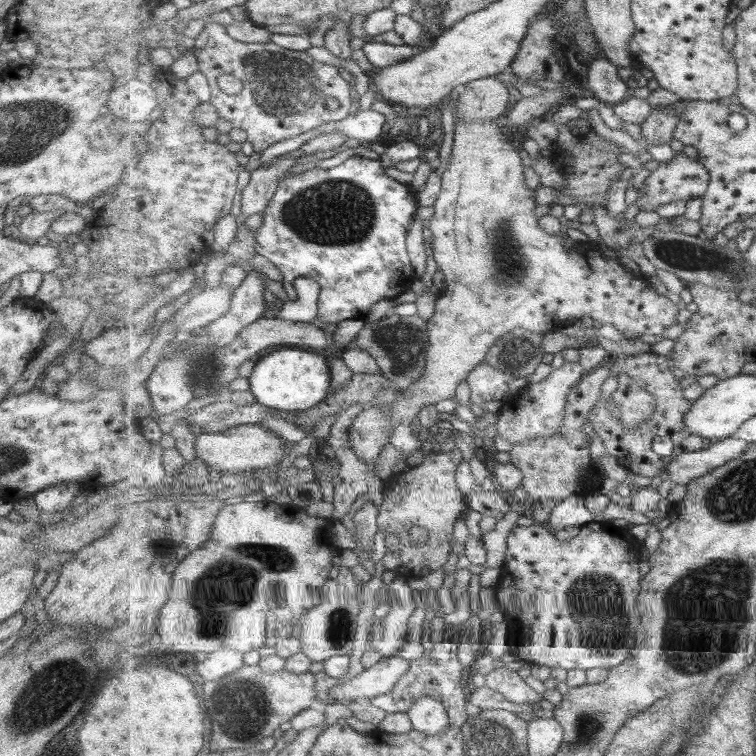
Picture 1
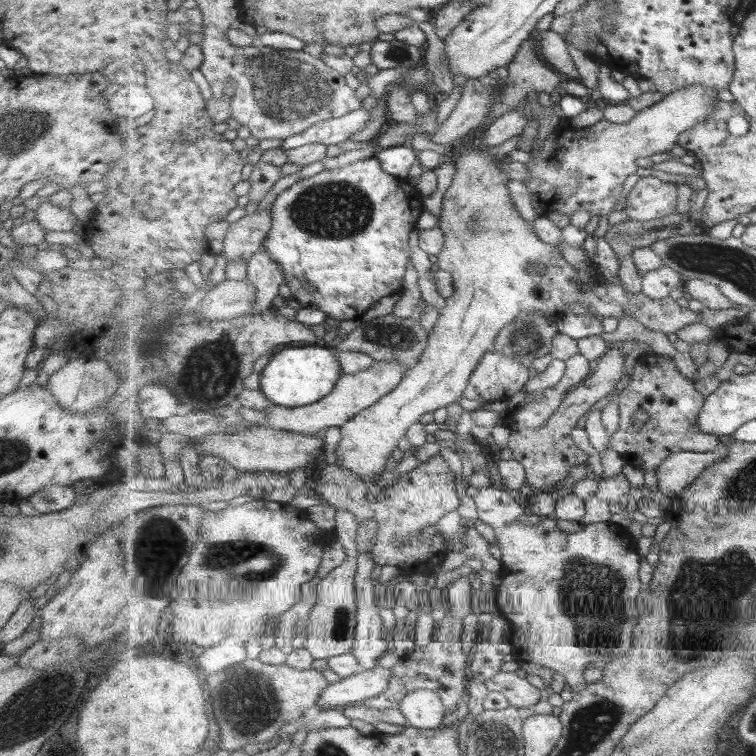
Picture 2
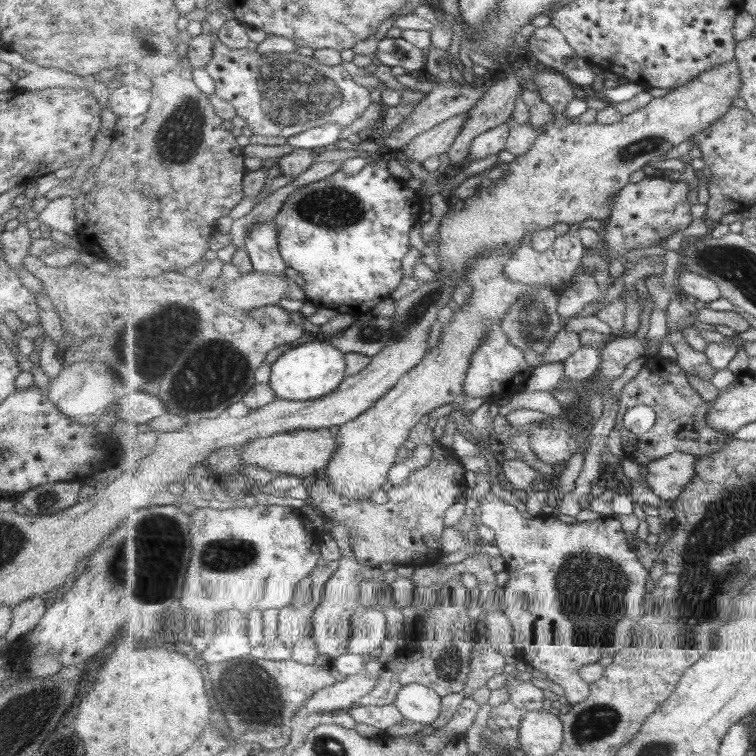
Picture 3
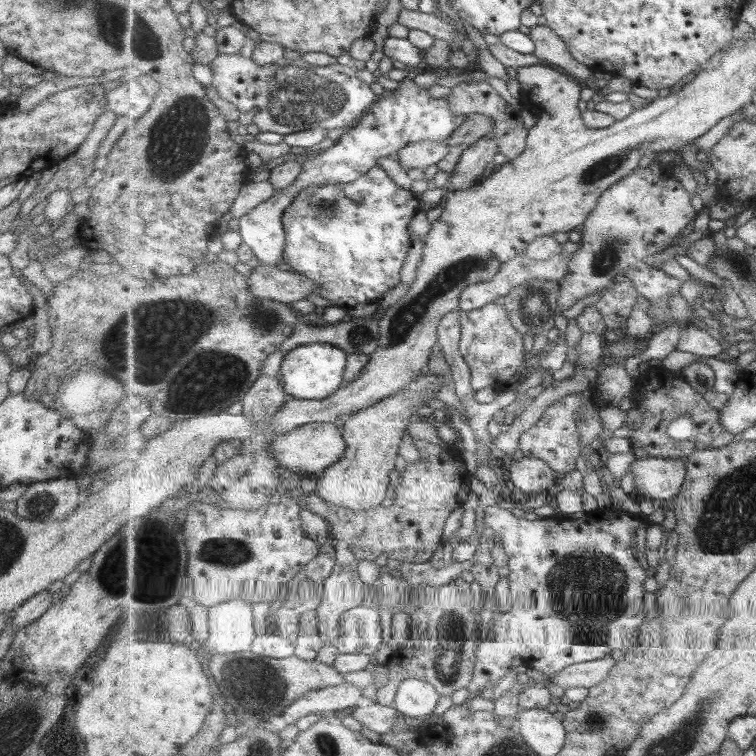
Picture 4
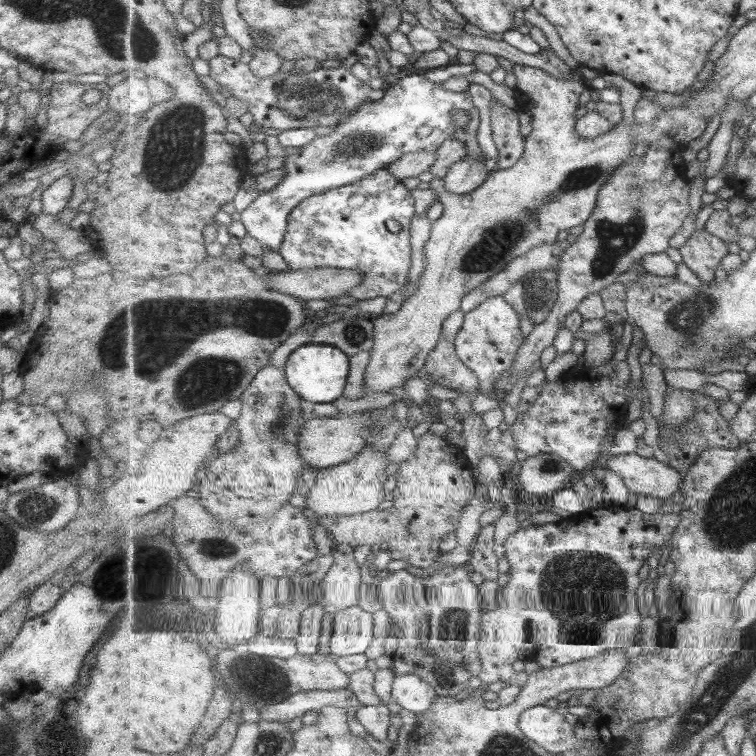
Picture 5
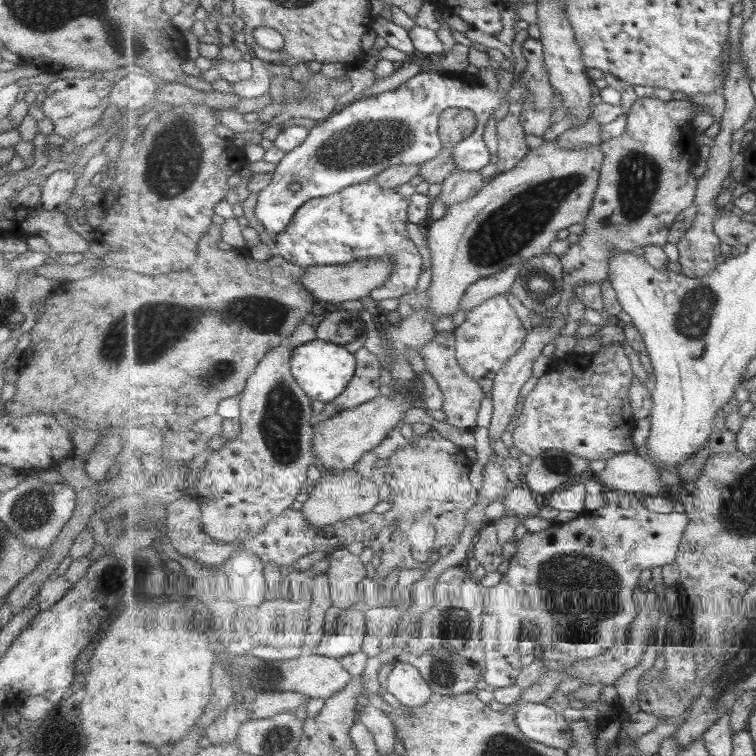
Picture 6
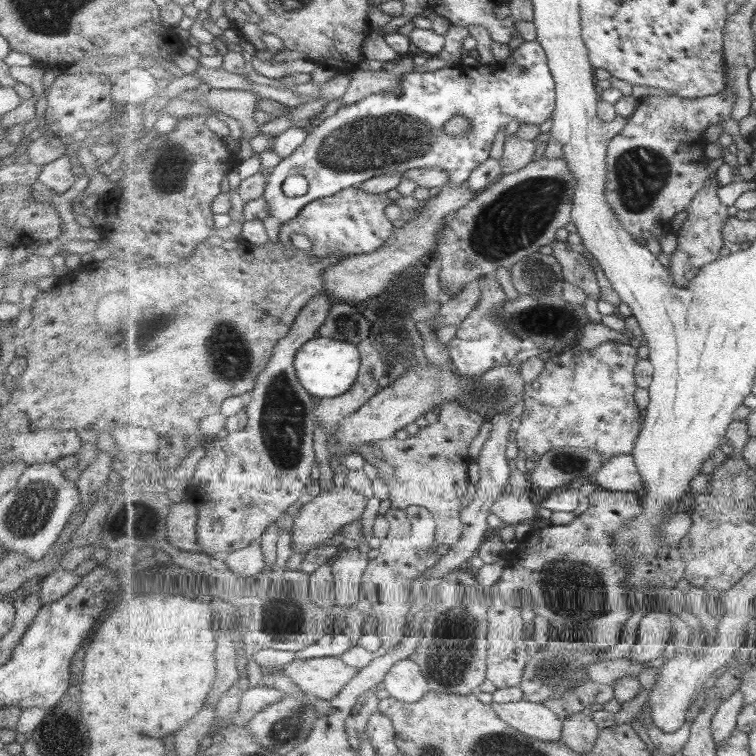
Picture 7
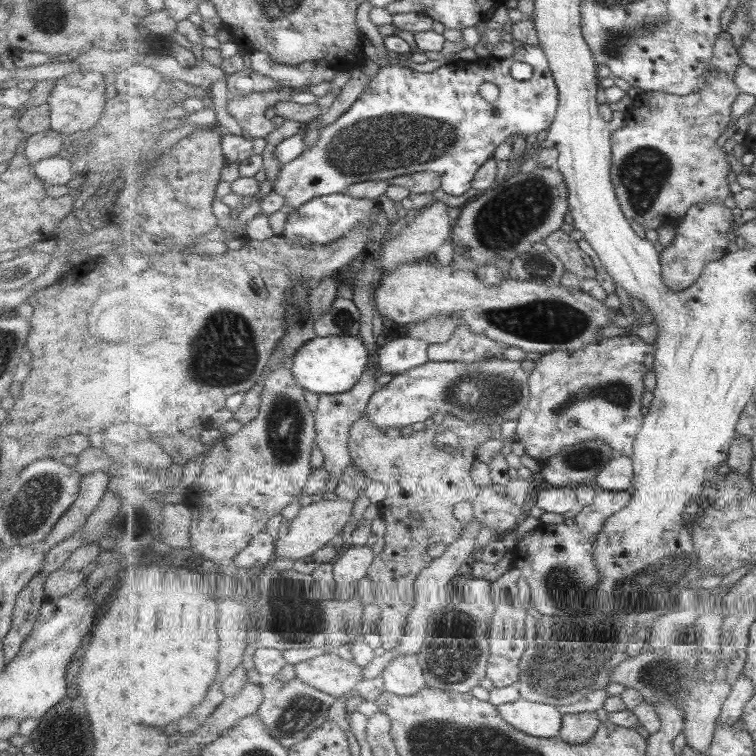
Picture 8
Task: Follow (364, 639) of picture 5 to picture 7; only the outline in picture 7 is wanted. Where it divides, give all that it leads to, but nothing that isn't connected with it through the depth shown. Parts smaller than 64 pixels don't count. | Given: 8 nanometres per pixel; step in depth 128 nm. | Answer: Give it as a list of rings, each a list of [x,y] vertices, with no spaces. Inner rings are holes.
[[[339,630],[322,635],[321,640],[309,644],[307,648],[297,652],[295,657],[299,660],[343,657],[345,652],[355,646],[355,642],[352,643],[349,636]]]

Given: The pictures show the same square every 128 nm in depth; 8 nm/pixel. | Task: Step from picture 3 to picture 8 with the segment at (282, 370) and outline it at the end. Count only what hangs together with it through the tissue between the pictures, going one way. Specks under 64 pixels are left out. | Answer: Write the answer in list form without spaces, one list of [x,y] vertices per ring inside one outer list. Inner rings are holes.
[[[361,336],[315,337],[292,358],[291,374],[299,385],[315,394],[341,394],[351,390],[362,378],[370,352]]]

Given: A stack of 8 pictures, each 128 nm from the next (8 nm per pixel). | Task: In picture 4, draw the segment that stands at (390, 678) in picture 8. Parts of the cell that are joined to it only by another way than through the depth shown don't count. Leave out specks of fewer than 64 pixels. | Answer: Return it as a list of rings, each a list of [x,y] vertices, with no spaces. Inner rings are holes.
[[[409,678],[396,691],[394,707],[404,717],[427,718],[434,714],[439,698],[441,695],[431,683],[419,678]]]

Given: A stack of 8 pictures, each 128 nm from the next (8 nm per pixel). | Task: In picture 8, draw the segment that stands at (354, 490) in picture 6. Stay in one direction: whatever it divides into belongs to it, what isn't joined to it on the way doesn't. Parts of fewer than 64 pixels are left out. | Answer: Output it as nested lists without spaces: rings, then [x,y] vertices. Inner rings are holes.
[[[346,499],[320,500],[301,508],[298,516],[291,520],[287,534],[280,536],[276,542],[276,555],[293,561],[311,556],[317,550],[329,545],[336,537],[340,537],[343,528],[353,516],[353,503]]]

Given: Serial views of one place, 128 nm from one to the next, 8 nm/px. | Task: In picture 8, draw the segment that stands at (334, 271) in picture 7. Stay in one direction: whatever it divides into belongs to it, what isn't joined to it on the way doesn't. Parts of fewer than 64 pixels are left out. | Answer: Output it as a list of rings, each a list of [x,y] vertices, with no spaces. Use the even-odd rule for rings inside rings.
[[[437,201],[425,206],[402,224],[401,232],[393,239],[393,242],[386,239],[383,243],[379,254],[383,262],[381,263],[382,271],[393,270],[413,260],[433,257],[442,244],[452,236],[454,225],[455,221],[449,217],[449,206],[445,202]]]

